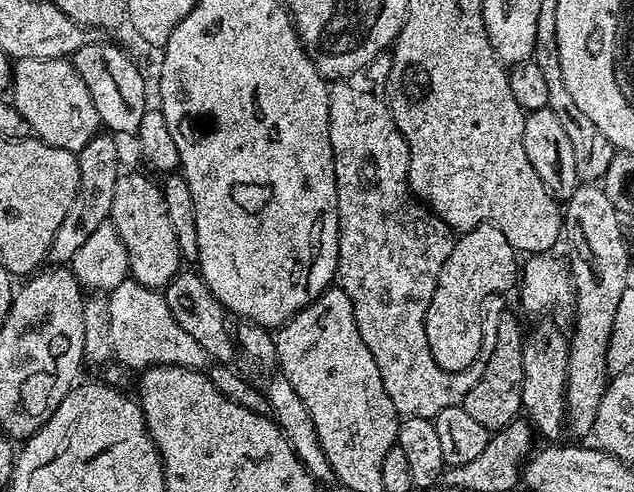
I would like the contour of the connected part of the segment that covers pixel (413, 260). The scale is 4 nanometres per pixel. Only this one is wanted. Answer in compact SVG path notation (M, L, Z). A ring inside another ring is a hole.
M378 54L365 68L357 68L348 78L336 78L330 83L329 96L329 144L333 148L335 183L337 184L337 208L339 209L339 269L338 285L349 296L361 332L365 348L373 352L377 360L377 372L381 372L381 384L393 400L393 408L403 418L434 419L437 412L458 406L465 392L481 380L482 365L467 370L449 372L433 360L429 352L429 340L425 336L425 316L431 297L439 281L439 273L455 247L456 235L451 227L436 216L424 203L411 193L407 182L409 172L409 144L397 128L387 103L387 85L391 71L391 55ZM367 158L375 169L368 186L363 186L363 169Z

